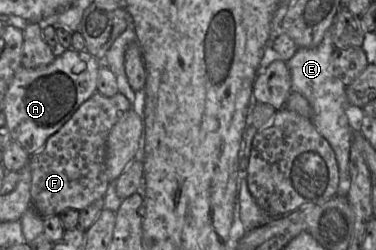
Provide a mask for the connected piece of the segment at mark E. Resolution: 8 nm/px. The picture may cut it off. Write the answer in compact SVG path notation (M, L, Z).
M331 28L325 33L321 43L314 48L299 48L294 56L286 61L292 80L292 91L304 96L310 103L314 115L311 122L317 131L331 145L339 168L339 185L336 196L347 196L351 186L350 149L355 132L360 132L359 109L353 107L346 94L346 86L335 76L332 66L334 44Z

